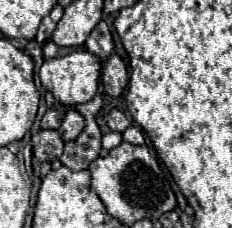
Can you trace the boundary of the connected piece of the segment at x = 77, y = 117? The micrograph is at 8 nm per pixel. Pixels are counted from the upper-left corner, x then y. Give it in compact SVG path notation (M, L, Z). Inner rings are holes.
M69 110L63 118L63 124L61 124L63 142L75 140L81 134L81 130L83 130L83 116L77 110Z

